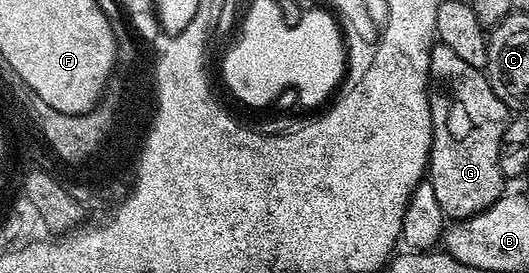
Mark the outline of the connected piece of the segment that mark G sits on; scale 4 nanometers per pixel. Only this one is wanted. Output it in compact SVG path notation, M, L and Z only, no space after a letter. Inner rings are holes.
M440 43L434 44L429 60L429 106L433 138L427 180L446 218L464 221L487 211L506 192L507 178L501 174L499 151L511 111L491 91L482 70L471 67L451 47Z

